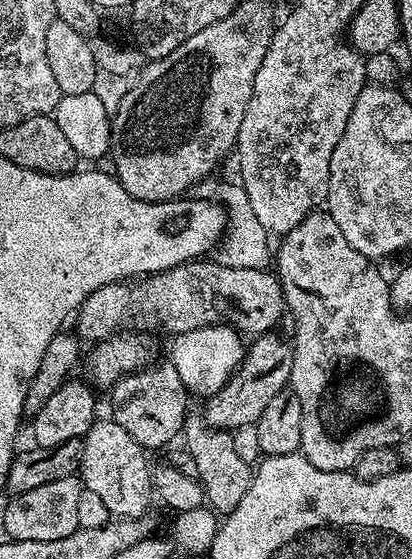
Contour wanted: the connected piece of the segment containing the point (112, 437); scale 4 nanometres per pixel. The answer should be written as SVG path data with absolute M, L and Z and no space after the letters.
M103 418L96 419L95 425L87 432L86 436L82 437L83 442L83 453L81 454L81 462L79 463L78 475L81 477L83 482L83 487L86 491L92 492L93 494L98 494L101 497L101 502L105 502L105 506L107 509L111 511L112 517L122 518L125 520L137 520L148 515L147 507L150 504L153 504L153 489L151 486L151 469L152 465L150 463L147 464L147 456L148 453L145 449L140 446L137 441L135 441L131 435L129 434L129 430L124 430L123 427L114 419L107 418L107 420L103 420Z

